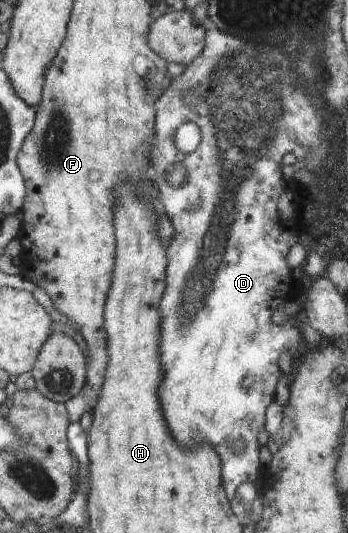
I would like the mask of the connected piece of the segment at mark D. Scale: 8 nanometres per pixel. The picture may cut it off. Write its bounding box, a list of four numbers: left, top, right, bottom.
[148,30,330,501]

